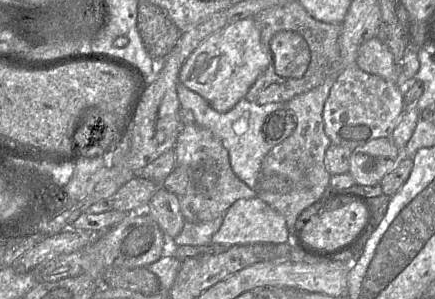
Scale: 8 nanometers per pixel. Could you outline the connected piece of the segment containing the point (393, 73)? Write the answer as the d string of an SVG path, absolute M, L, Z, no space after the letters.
M379 37L371 38L361 45L356 65L362 71L380 76L391 83L400 84L396 60Z

